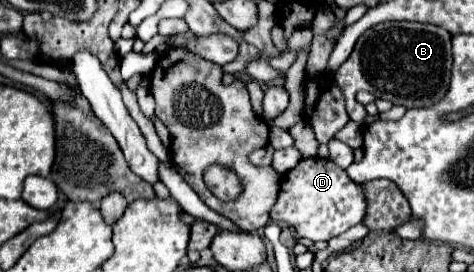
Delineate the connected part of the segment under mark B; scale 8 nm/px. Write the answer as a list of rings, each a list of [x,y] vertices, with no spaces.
[[[391,21],[367,29],[353,47],[349,59],[337,69],[335,81],[343,89],[351,119],[363,119],[365,107],[355,99],[359,91],[387,99],[393,105],[425,107],[443,99],[451,77],[451,35],[435,25]]]

